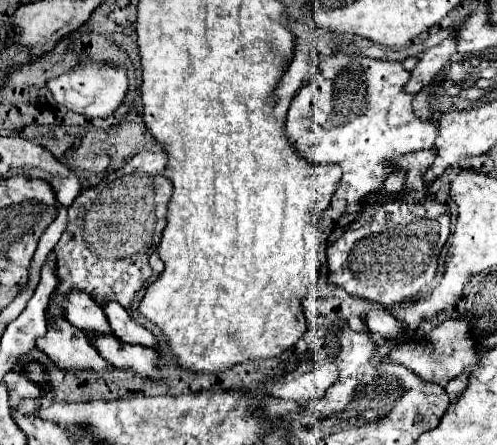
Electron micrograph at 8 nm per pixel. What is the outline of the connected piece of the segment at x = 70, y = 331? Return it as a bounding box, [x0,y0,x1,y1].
[36,311,110,373]

